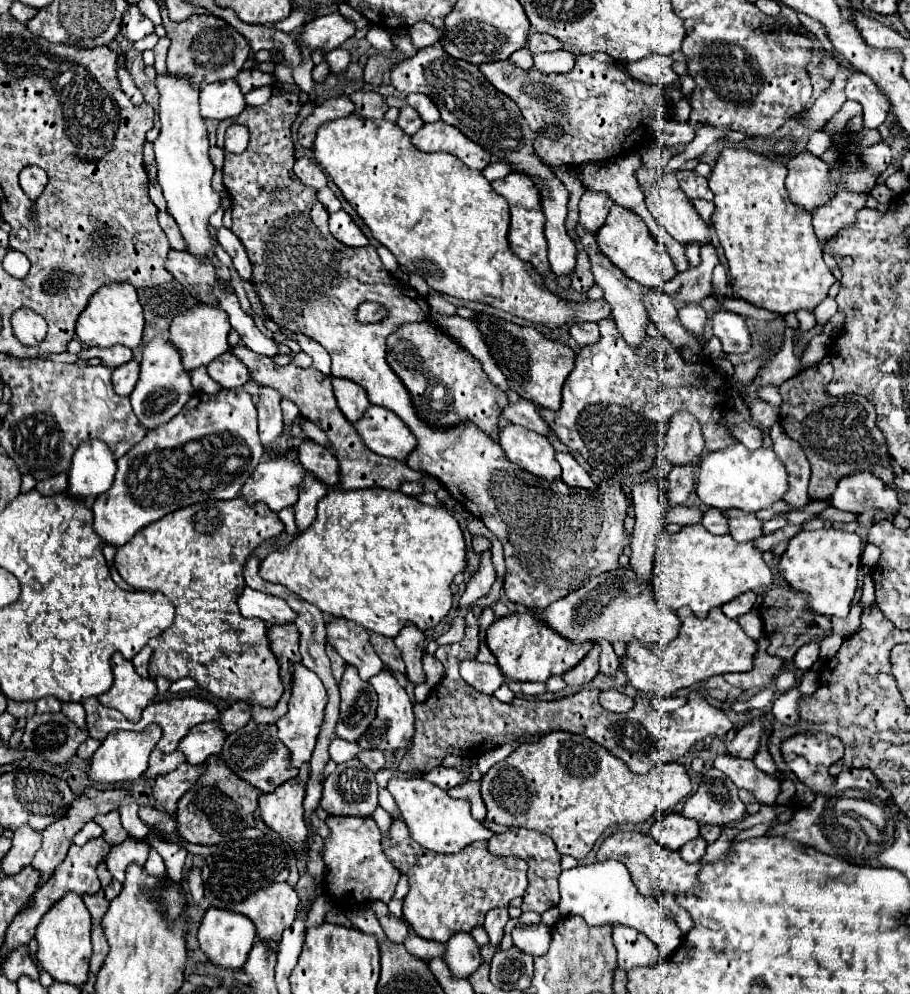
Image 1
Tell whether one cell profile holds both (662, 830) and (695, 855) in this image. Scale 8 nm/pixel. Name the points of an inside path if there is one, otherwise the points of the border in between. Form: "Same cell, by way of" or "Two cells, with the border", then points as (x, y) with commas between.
Two cells, with the border (679, 851), (687, 842), (693, 841), (693, 838), (697, 838), (697, 836), (700, 835)

